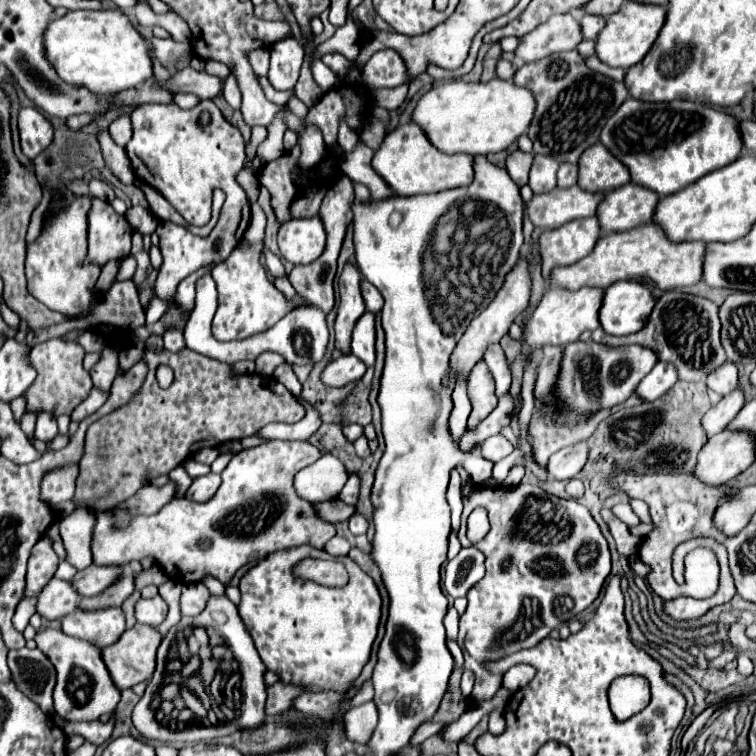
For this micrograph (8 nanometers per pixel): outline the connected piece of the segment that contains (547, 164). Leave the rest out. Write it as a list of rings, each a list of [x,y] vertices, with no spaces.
[[[534,156],[534,164],[530,170],[530,188],[534,194],[544,194],[556,188],[556,172],[558,172],[558,162],[548,158],[548,156]]]

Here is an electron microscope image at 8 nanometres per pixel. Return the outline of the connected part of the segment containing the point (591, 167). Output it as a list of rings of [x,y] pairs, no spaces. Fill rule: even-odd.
[[[602,142],[588,148],[580,156],[578,164],[578,186],[588,192],[610,192],[630,182],[628,168],[620,160],[616,160],[616,156],[612,156]]]

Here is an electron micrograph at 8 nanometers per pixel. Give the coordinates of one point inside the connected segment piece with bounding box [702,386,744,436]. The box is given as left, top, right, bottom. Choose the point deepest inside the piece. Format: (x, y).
(718, 417)

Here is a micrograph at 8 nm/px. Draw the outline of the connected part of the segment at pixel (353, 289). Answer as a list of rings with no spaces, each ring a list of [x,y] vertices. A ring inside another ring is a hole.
[[[346,264],[340,280],[340,304],[338,304],[338,316],[334,322],[336,330],[336,350],[342,354],[350,354],[350,340],[352,340],[352,330],[358,318],[366,312],[364,300],[360,296],[360,272],[356,266]]]

